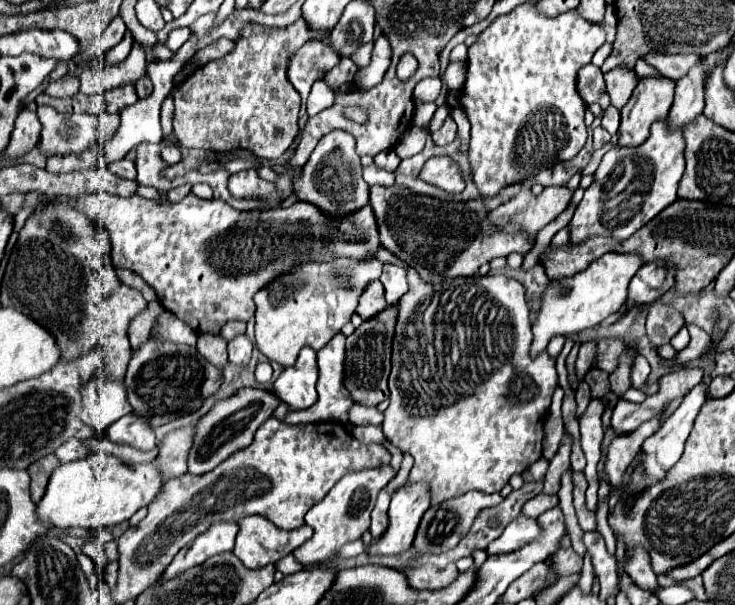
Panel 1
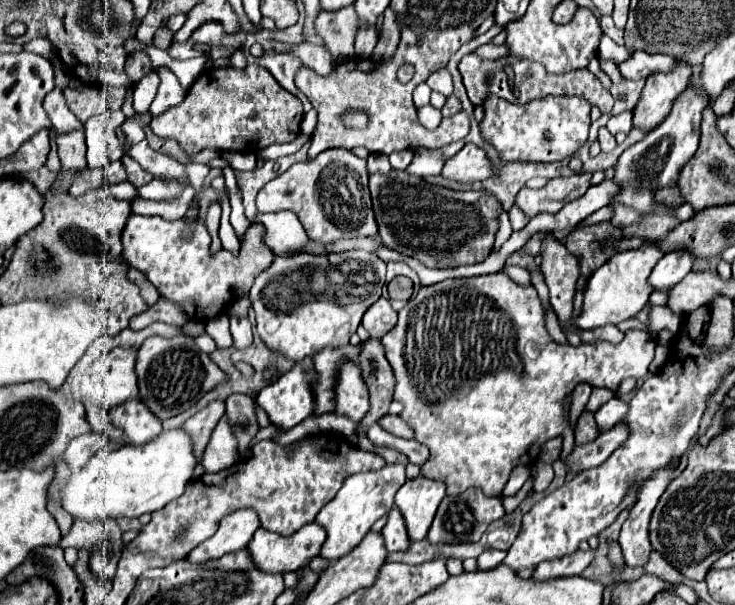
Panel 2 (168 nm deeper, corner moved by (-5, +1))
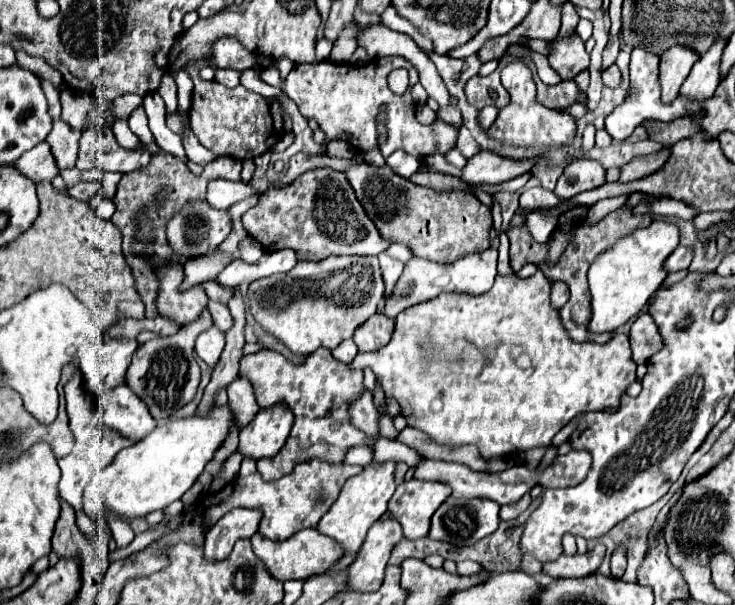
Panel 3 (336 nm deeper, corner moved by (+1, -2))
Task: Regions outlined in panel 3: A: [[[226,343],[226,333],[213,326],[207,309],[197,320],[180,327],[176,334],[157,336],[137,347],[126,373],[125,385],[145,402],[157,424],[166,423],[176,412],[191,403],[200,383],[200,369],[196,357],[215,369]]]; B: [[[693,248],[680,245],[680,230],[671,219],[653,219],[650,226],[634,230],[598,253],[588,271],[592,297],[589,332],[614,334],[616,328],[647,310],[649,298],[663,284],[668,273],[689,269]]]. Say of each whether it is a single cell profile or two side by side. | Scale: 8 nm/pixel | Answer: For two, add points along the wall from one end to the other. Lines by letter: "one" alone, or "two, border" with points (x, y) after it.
A: two, border (212, 326), (210, 325), (195, 339), (193, 349), (196, 356)
B: two, border (680, 245), (666, 258), (663, 264), (667, 273)

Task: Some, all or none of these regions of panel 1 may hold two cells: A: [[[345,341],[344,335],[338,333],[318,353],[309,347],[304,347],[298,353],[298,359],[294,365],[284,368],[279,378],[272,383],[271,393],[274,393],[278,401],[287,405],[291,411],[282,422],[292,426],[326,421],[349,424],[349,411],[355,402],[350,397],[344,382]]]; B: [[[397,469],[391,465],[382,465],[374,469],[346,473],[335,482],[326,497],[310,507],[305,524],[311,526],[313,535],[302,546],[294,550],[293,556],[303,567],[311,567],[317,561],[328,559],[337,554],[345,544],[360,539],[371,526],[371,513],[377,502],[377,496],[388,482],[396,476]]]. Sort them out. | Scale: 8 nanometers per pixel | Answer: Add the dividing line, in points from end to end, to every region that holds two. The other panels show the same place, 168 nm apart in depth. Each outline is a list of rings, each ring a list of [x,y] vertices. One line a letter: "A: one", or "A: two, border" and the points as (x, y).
A: two, border (317, 353), (317, 399), (307, 408), (291, 411)
B: one

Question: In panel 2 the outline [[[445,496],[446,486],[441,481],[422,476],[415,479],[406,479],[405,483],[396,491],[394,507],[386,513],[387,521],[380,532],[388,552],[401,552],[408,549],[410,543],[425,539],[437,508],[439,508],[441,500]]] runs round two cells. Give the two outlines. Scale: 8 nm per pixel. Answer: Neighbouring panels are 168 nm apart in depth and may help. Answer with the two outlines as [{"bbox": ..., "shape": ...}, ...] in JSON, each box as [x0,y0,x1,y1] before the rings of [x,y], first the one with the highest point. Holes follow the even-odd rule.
[{"bbox":[394,476,446,543],"shape":[[[419,476],[406,479],[396,491],[394,506],[404,514],[410,543],[426,538],[441,500],[446,496],[446,486],[437,480]]]},{"bbox":[380,506,410,552],"shape":[[[394,506],[386,513],[386,523],[380,535],[383,536],[385,548],[388,552],[401,552],[408,549],[410,541],[404,521],[404,514]]]}]

